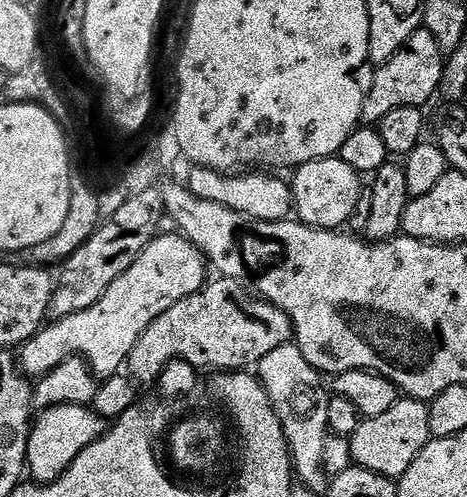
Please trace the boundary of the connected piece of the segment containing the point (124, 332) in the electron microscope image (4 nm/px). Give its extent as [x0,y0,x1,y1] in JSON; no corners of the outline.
[22,234,209,377]

